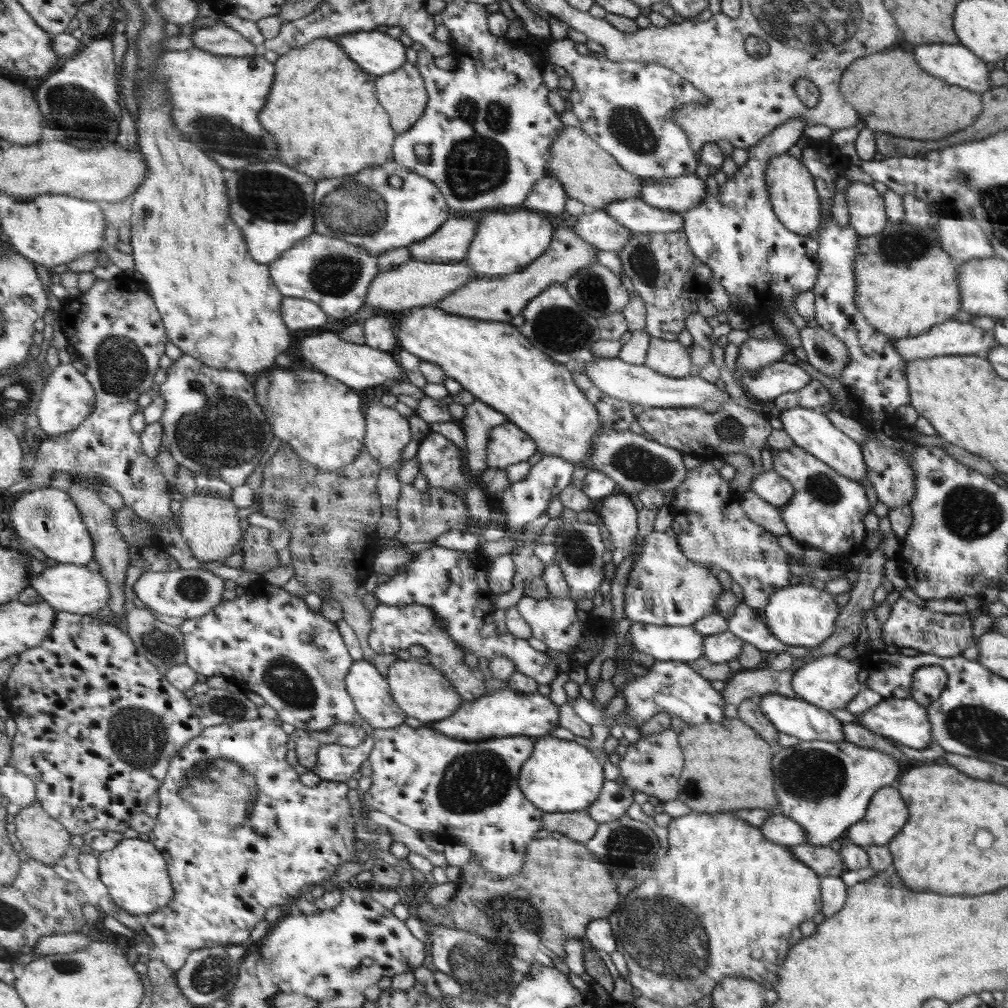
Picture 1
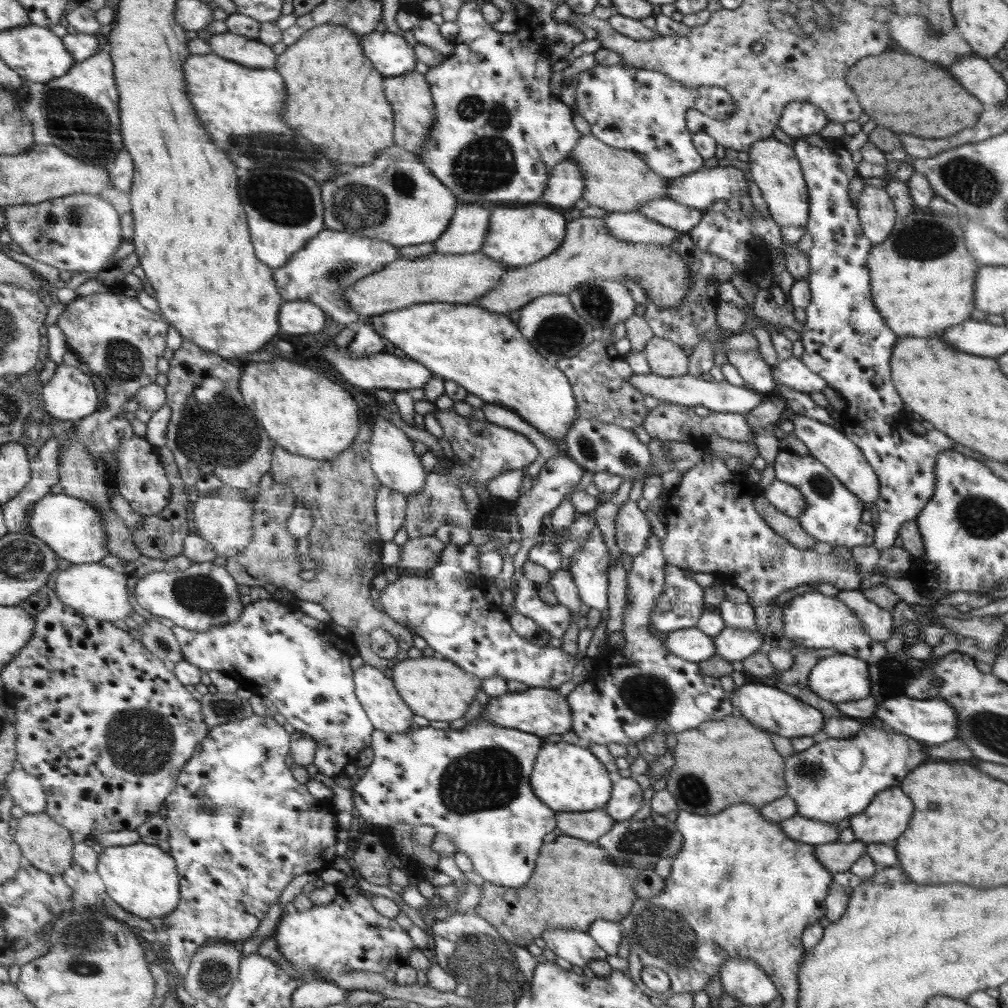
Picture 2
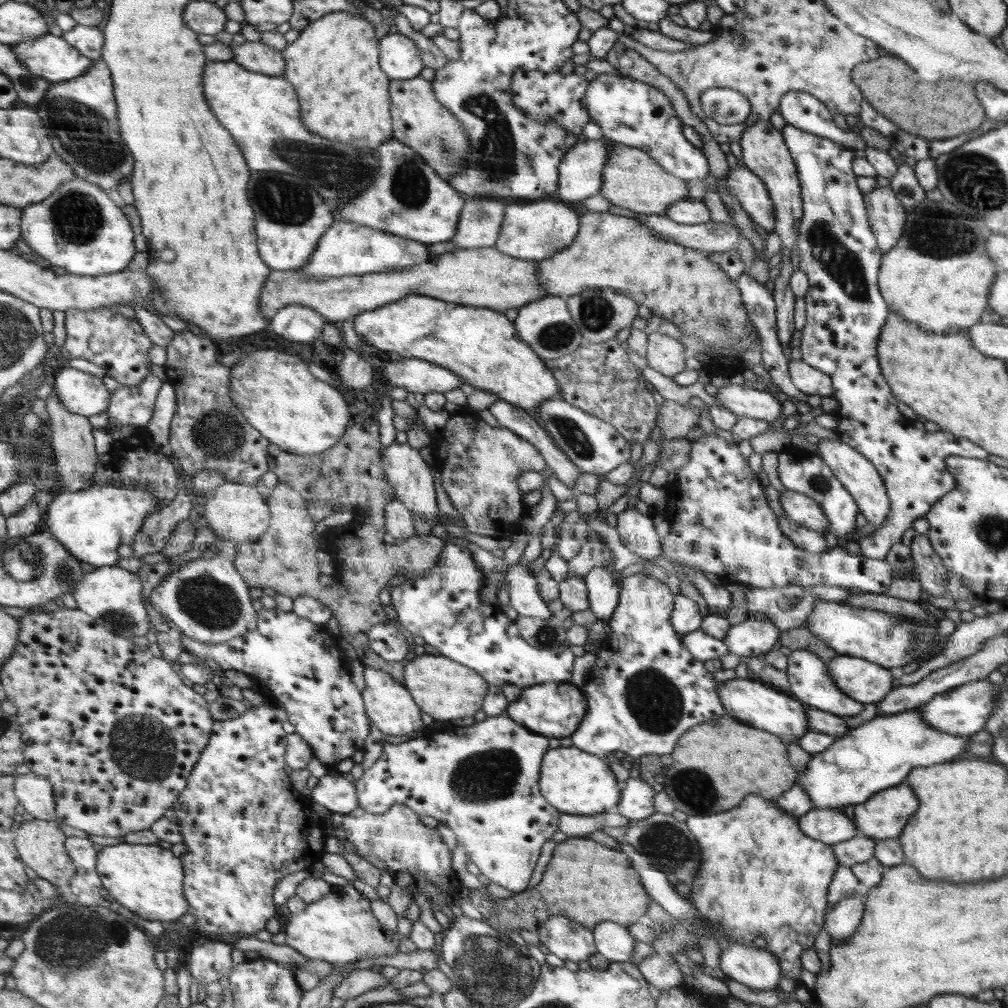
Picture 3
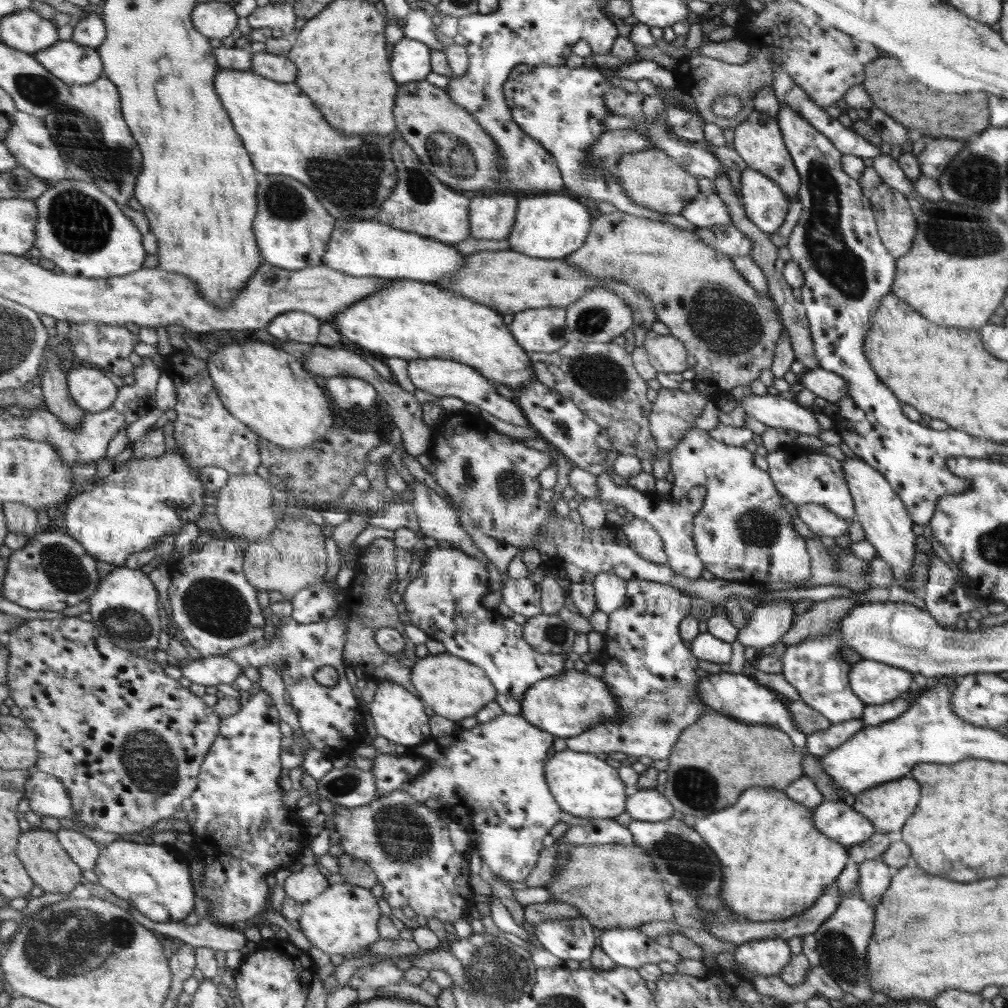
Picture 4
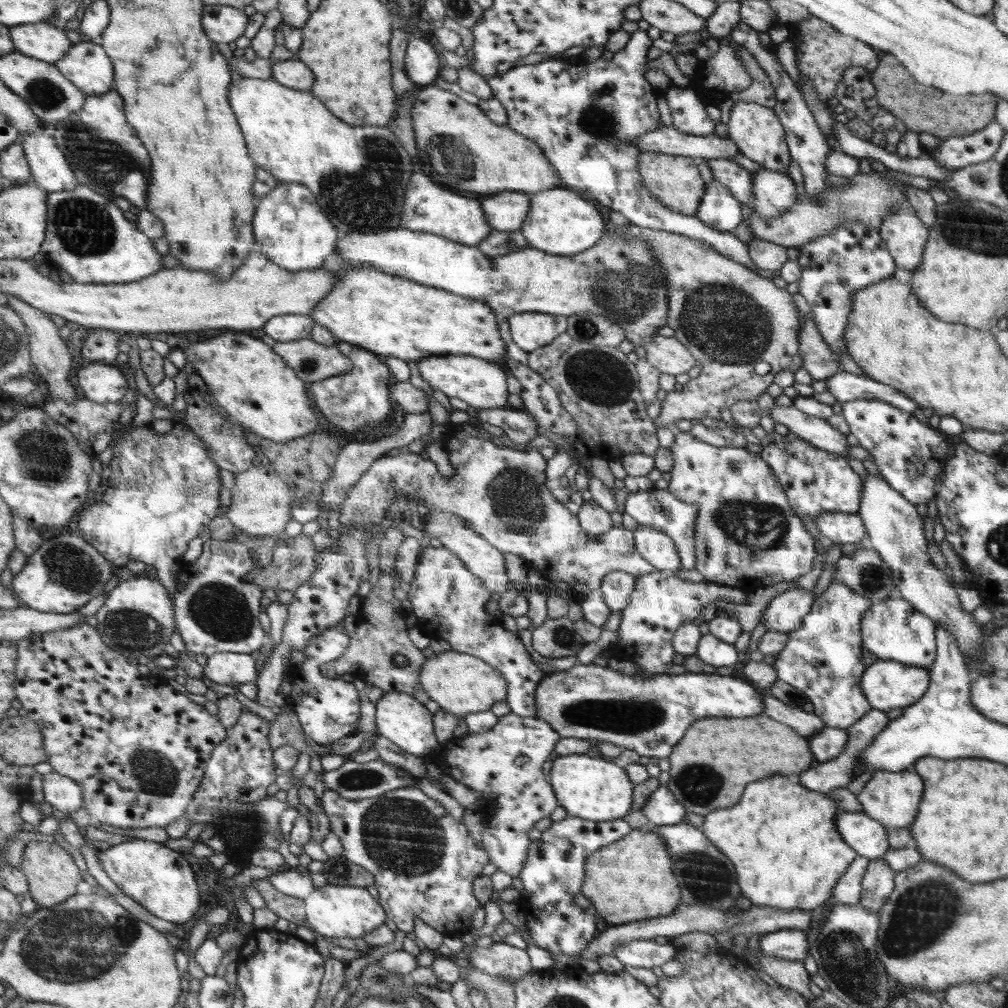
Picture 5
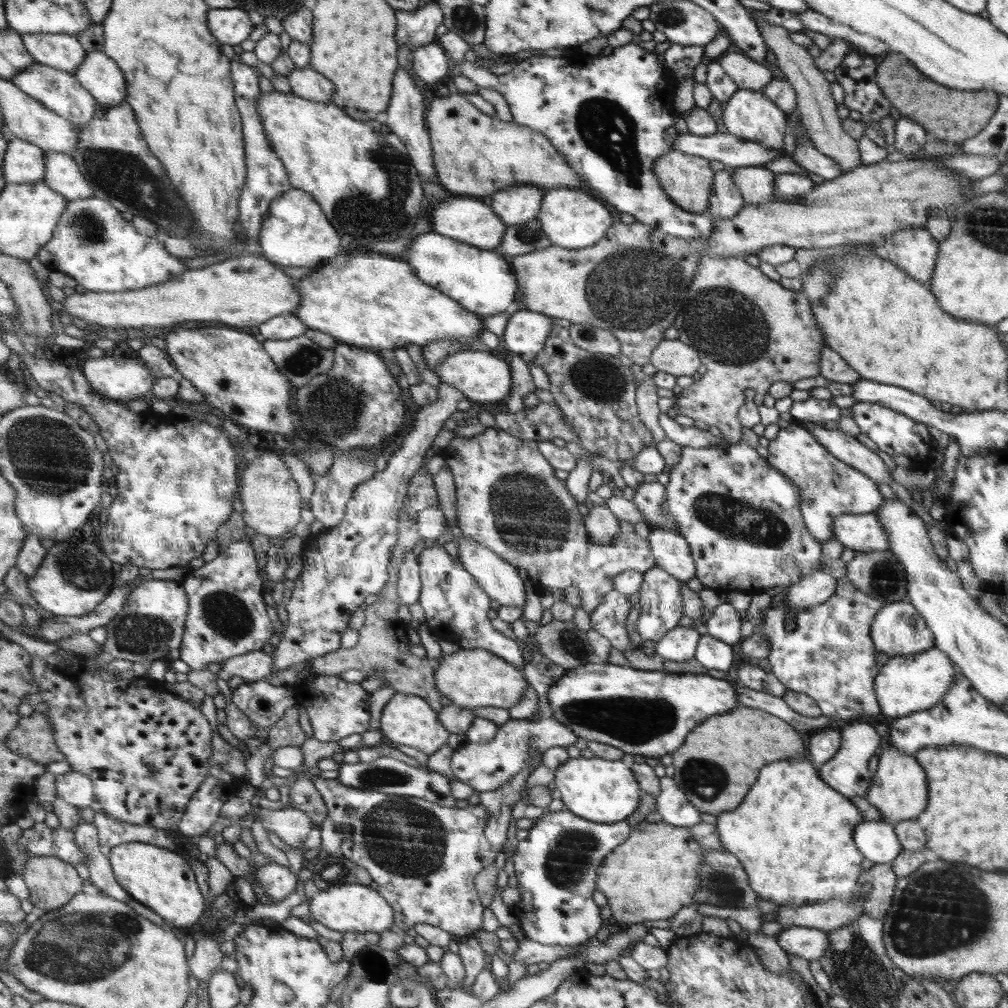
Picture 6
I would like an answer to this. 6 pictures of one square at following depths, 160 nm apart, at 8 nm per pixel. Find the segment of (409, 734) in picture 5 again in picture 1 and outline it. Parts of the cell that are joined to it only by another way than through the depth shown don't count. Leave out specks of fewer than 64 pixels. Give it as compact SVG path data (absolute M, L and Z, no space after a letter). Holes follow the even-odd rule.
M364 659L357 660L348 675L348 694L356 698L364 721L377 729L391 729L404 724L404 712L395 702L386 676Z

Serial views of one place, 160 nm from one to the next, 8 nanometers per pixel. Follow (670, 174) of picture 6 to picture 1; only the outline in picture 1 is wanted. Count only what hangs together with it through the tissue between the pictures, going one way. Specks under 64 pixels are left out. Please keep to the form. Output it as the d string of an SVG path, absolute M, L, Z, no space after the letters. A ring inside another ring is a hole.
M564 126L558 140L552 146L547 176L559 180L570 198L583 202L588 209L606 210L607 206L616 201L636 198L642 188L643 177L624 170L619 161L606 151L580 127Z

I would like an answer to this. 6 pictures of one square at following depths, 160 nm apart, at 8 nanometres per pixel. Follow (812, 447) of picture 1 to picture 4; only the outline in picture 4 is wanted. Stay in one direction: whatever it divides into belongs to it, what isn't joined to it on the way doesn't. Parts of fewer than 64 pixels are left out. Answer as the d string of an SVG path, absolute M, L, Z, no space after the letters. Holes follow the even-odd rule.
M846 458L843 467L847 474L847 483L851 495L855 496L856 520L860 521L865 532L865 539L869 540L885 563L888 563L894 576L893 584L911 591L912 577L915 574L916 538L912 527L914 520L907 510L906 504L896 495L895 489L888 483L882 472L875 470L862 459Z

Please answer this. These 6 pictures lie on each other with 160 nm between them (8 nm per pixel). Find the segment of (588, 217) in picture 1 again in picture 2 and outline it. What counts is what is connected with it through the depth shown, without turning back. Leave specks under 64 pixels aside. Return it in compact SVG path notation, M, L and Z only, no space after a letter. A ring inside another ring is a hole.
M635 210L609 212L603 218L606 219L607 230L610 230L616 239L630 243L655 243L669 246L678 242L682 236L690 234L688 231L680 233L679 230L668 228Z

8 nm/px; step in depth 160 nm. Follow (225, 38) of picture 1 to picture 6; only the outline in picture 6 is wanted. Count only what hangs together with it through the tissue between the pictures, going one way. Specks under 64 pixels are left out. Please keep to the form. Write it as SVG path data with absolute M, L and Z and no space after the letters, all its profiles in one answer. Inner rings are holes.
M311 66L294 67L286 77L292 93L300 98L325 103L332 103L335 98L335 84L326 75L320 74Z

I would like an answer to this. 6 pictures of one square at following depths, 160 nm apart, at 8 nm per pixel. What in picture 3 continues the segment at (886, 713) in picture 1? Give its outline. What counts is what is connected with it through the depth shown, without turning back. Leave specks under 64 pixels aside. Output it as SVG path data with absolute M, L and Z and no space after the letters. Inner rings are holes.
M984 678L934 695L928 702L923 702L914 709L924 712L924 720L927 720L927 724L934 726L936 730L970 737L986 726L986 722L991 720L996 710L995 706L998 704L999 687L996 687L988 678Z

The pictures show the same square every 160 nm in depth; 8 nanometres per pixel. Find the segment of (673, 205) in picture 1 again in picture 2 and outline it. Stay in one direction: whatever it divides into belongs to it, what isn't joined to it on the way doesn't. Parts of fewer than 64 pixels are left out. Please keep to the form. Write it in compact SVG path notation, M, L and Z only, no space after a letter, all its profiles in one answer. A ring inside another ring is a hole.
M733 166L703 167L668 181L665 197L698 209L708 210L720 198L749 196L745 172Z

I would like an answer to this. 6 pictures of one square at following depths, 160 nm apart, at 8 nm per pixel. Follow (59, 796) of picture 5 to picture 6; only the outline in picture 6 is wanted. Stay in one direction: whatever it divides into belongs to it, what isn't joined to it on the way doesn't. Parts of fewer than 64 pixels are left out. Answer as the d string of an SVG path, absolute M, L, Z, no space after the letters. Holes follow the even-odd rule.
M71 770L61 774L57 780L57 789L59 796L79 808L92 806L96 801L95 782L91 775L82 772Z

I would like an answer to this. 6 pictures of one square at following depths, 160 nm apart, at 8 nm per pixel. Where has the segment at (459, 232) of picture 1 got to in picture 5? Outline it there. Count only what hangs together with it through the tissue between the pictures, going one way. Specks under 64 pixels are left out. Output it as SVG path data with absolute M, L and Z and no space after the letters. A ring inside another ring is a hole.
M510 190L492 196L483 200L482 209L493 232L520 230L531 210L532 195L520 190Z

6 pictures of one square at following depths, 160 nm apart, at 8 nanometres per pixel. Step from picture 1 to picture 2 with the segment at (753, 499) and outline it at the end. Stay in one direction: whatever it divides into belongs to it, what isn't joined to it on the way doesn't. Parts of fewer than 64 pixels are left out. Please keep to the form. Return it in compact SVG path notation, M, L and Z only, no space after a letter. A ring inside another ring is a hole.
M763 496L756 498L756 513L768 523L768 526L772 527L772 530L784 535L788 542L795 543L802 550L810 550L817 542L815 538L801 529L797 518L782 514Z

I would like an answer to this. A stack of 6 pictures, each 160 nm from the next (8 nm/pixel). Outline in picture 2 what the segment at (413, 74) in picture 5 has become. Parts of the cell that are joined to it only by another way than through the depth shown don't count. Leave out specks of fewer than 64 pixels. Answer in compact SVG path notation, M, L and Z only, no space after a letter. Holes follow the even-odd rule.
M376 32L361 36L362 49L375 65L380 74L398 77L414 70L416 58L414 50L406 44L406 40L392 32Z

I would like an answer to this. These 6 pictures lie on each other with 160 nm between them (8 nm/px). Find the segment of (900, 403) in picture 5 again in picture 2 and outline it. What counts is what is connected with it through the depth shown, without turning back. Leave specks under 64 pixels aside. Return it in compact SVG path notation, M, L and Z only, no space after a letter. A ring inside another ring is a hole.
M794 356L788 358L787 360L783 360L781 363L772 368L773 371L773 381L775 384L774 390L776 390L776 386L779 384L783 384L784 386L789 386L790 388L794 388L803 393L811 393L816 391L821 391L827 386L827 379L823 376L816 374L815 371L812 371L810 367L803 362L803 359L798 359Z

